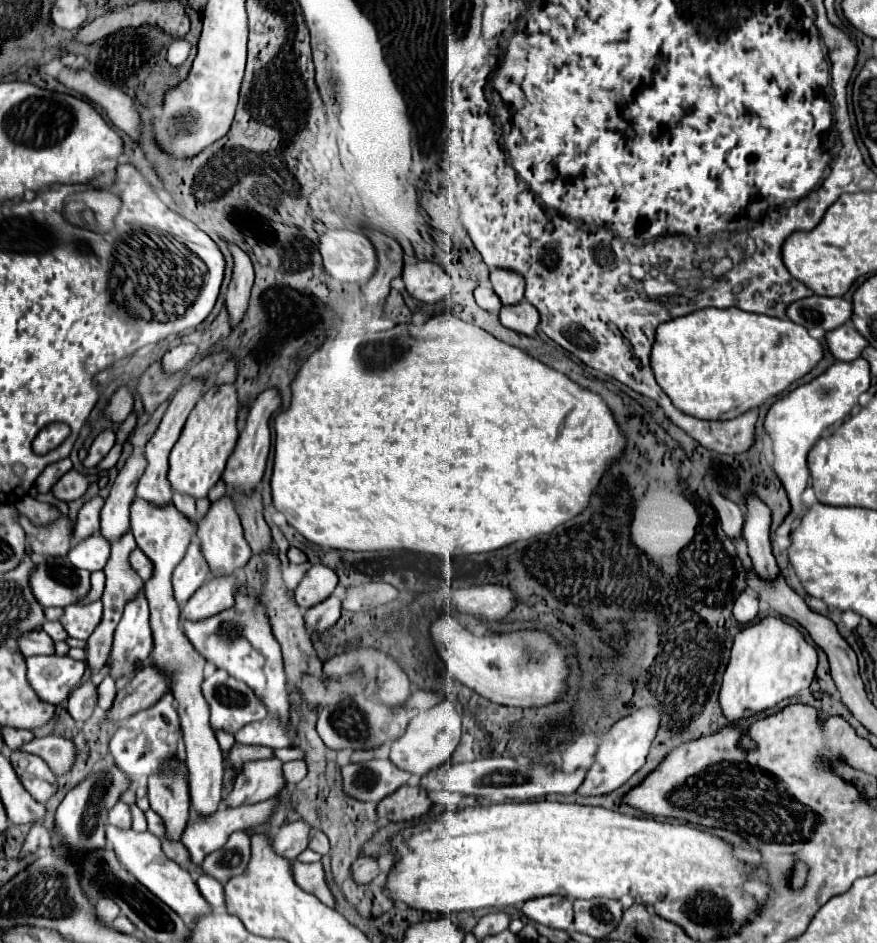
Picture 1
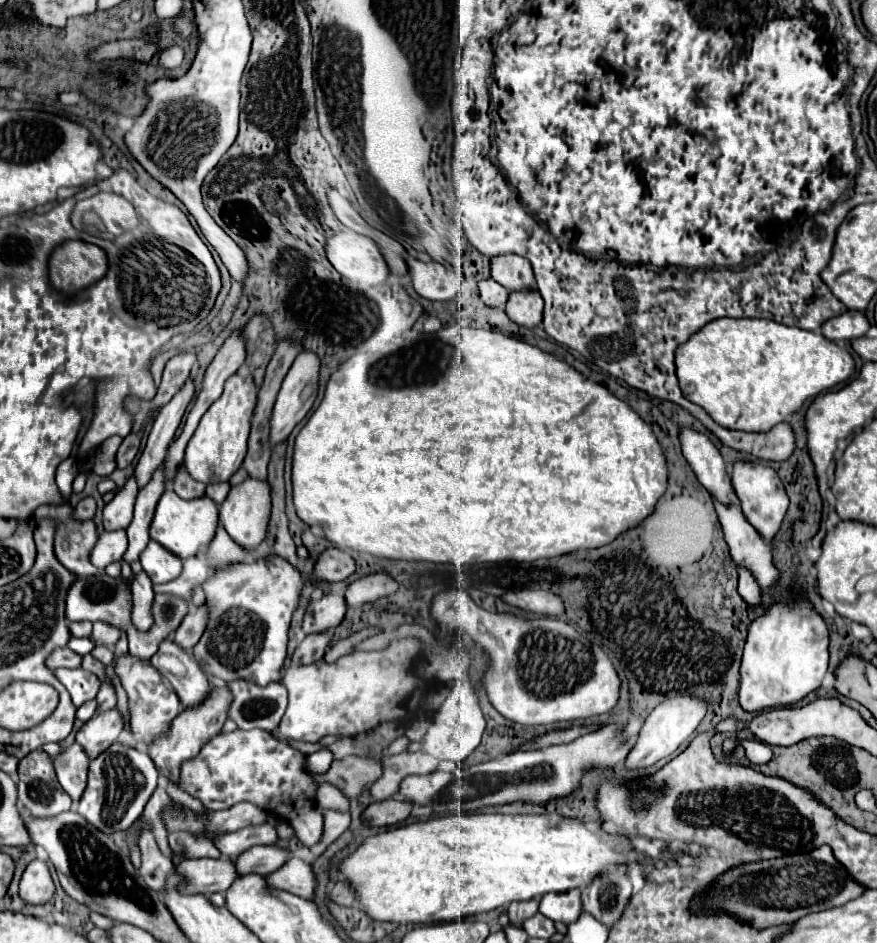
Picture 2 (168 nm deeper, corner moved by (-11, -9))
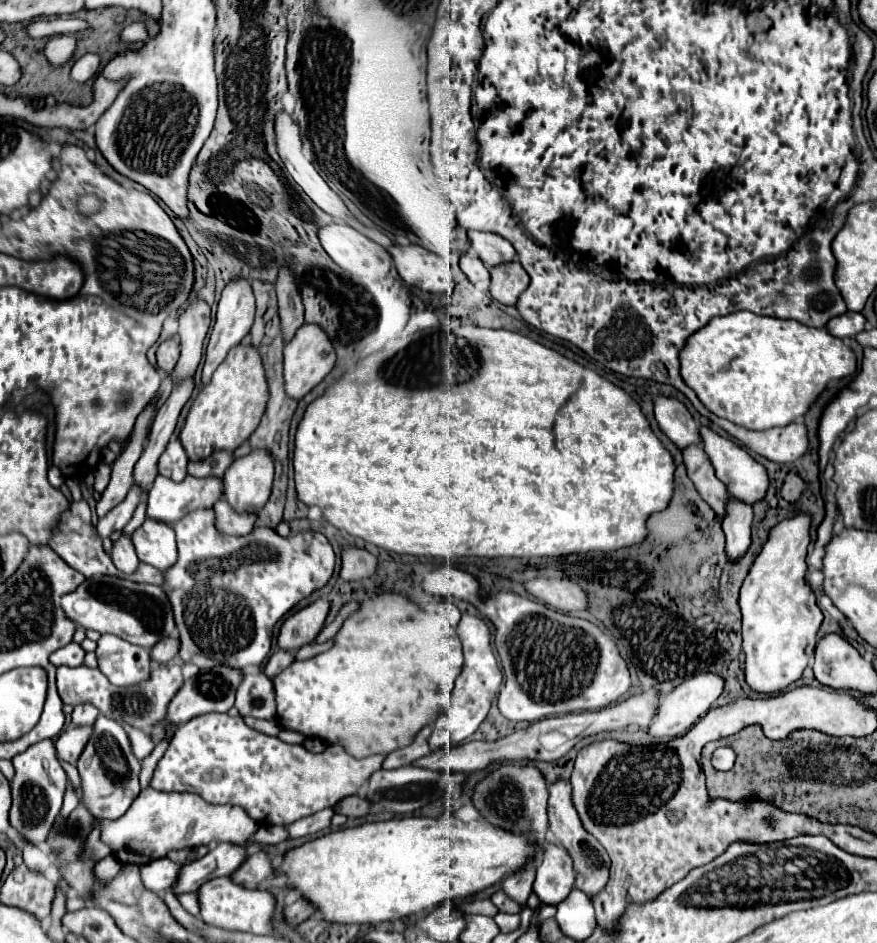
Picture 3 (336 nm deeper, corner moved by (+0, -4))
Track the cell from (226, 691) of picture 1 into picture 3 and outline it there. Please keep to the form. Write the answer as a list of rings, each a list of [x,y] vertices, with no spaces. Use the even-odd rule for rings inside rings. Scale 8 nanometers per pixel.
[[[245,673],[241,687],[237,689],[235,707],[239,715],[257,717],[257,719],[275,719],[275,695],[273,683],[263,673],[249,675]]]

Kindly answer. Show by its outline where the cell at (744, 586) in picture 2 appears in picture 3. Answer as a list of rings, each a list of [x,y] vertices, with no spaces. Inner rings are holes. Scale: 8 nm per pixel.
[[[729,495],[727,505],[725,505],[723,531],[727,537],[727,555],[731,559],[739,559],[749,549],[751,521],[753,521],[751,505]]]

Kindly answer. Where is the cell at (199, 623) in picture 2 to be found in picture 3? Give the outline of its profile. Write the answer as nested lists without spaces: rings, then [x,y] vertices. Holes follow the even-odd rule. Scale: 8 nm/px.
[[[161,639],[157,645],[151,647],[151,659],[159,663],[169,663],[179,651],[177,639]]]

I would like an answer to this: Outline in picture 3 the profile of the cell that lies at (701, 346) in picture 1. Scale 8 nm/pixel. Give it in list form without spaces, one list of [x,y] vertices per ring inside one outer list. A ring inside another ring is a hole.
[[[747,311],[713,319],[701,331],[693,333],[685,345],[685,351],[681,351],[681,375],[685,383],[697,393],[701,403],[717,417],[723,417],[745,429],[785,427],[809,411],[829,381],[849,377],[855,371],[855,353],[827,329],[813,329],[793,319],[761,317]]]

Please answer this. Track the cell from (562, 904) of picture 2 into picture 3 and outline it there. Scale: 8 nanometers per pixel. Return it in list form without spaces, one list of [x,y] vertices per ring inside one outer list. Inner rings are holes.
[[[547,843],[543,863],[537,867],[537,877],[533,883],[533,891],[539,901],[545,905],[559,905],[575,885],[575,871],[569,853],[555,845]]]

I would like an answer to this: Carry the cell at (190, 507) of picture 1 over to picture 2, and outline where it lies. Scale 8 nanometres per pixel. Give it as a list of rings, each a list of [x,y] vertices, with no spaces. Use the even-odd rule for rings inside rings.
[[[186,470],[180,472],[180,476],[176,476],[176,488],[174,488],[174,492],[176,492],[180,498],[184,498],[184,500],[194,500],[194,498],[204,496],[204,490],[206,490],[206,486],[204,486],[204,484],[196,484],[196,480],[192,480],[192,478],[186,474]]]

